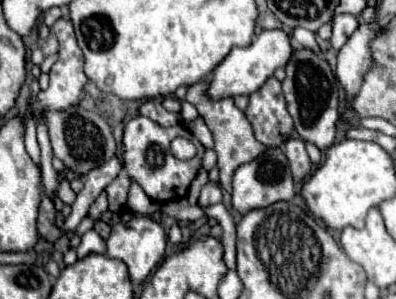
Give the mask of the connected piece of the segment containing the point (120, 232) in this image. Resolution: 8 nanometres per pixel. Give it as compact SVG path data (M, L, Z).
M134 215L128 223L112 225L112 233L106 241L106 255L124 261L128 265L128 271L134 283L142 283L152 273L152 269L164 257L164 249L166 249L164 229L146 215Z

